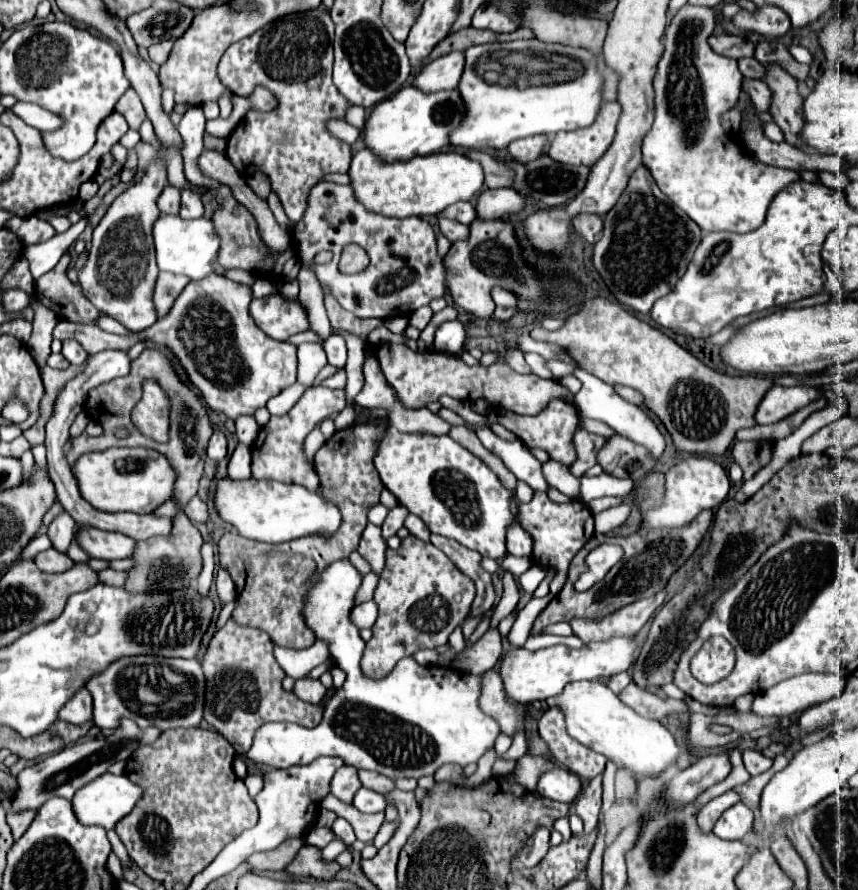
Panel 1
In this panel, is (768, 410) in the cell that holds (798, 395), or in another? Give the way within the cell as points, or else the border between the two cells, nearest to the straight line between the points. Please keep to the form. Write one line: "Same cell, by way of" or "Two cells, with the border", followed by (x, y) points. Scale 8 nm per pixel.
Same cell, by way of (782, 398)

